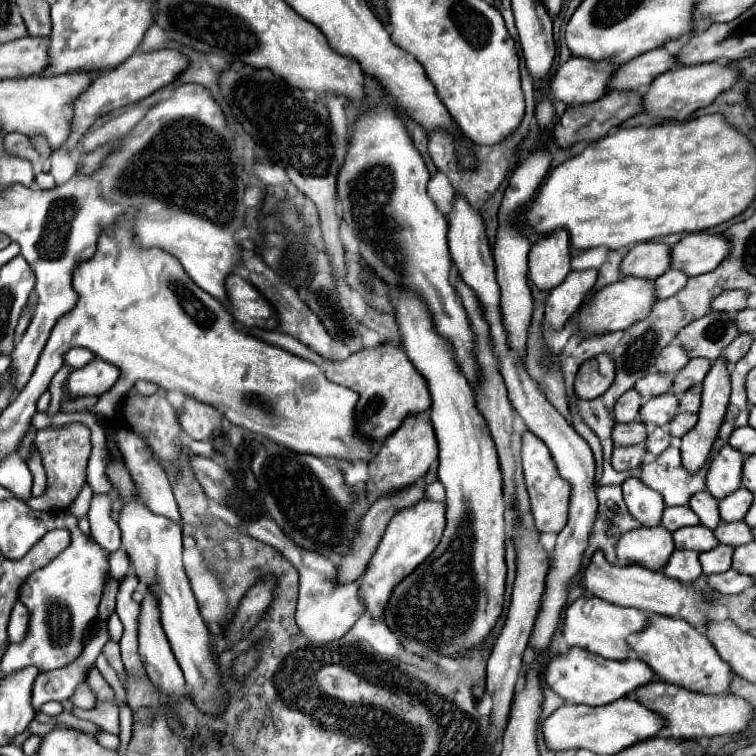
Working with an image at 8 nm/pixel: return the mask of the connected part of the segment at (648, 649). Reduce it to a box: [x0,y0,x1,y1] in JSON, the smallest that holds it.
[627,614,733,694]

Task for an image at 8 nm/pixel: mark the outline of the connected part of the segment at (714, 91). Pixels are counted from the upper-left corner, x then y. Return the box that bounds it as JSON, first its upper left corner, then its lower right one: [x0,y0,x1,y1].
[643,64,737,120]

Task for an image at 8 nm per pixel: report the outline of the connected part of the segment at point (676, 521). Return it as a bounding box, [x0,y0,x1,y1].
[661,506,699,532]

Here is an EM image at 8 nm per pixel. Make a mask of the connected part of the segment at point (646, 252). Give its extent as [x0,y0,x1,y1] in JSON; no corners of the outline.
[621,242,667,280]

